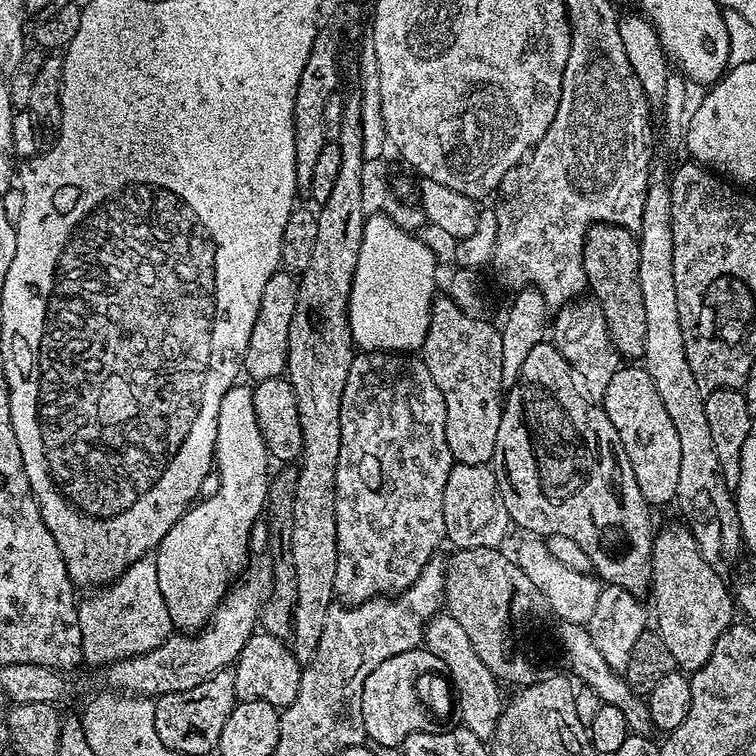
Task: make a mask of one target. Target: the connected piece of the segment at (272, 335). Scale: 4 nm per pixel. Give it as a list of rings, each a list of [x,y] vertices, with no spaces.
[[[277,270],[266,282],[266,290],[262,290],[262,302],[258,306],[258,318],[254,318],[254,330],[250,330],[250,342],[246,346],[243,375],[249,381],[265,380],[284,376],[288,367],[288,343],[290,342],[290,322],[294,318],[294,310],[298,302],[300,282],[289,272]]]

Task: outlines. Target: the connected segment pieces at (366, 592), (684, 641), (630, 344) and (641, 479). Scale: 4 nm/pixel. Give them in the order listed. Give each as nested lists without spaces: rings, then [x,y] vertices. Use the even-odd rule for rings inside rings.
[[[357,351],[352,357],[350,378],[346,378],[346,390],[342,390],[342,446],[338,446],[338,474],[336,475],[336,521],[338,522],[338,574],[334,578],[337,599],[346,606],[361,604],[379,595],[404,592],[422,574],[429,560],[437,555],[436,547],[445,543],[444,519],[442,518],[442,494],[446,490],[446,478],[453,466],[452,451],[446,442],[446,402],[442,390],[434,386],[430,370],[416,354],[398,352]]]
[[[687,526],[672,528],[669,532],[660,531],[652,541],[652,583],[650,585],[650,597],[656,603],[654,608],[654,628],[659,632],[662,642],[670,650],[674,658],[676,668],[691,674],[697,672],[714,654],[714,642],[734,623],[732,608],[734,612],[734,596],[728,593],[728,588],[724,585],[725,577],[721,573],[715,572],[702,558],[702,550],[694,538],[694,534]]]
[[[593,224],[584,238],[584,273],[588,279],[587,291],[606,314],[606,326],[617,352],[628,362],[636,362],[643,357],[646,350],[646,305],[642,302],[642,286],[638,280],[639,239],[633,229],[623,228],[617,224]]]
[[[642,366],[620,367],[614,378],[610,378],[602,407],[610,422],[614,422],[614,430],[618,430],[626,458],[630,458],[634,470],[634,482],[638,482],[644,501],[650,506],[671,505],[678,490],[682,446],[674,431],[674,422],[670,422],[670,414],[666,414],[666,406],[662,406],[662,398],[658,398],[658,390],[654,390],[650,374]]]

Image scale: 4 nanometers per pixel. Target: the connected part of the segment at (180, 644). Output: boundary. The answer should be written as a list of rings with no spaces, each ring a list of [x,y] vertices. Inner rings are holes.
[[[249,563],[242,579],[233,583],[230,591],[224,595],[224,601],[216,607],[211,620],[199,632],[171,634],[160,646],[150,649],[144,655],[126,657],[107,665],[107,687],[121,694],[155,698],[191,690],[193,686],[198,686],[198,682],[206,682],[206,678],[235,665],[246,642],[257,631],[260,612],[270,598],[271,588],[271,567],[267,563]]]

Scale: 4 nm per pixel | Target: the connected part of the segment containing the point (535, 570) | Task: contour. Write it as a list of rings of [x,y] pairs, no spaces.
[[[524,538],[514,551],[516,565],[534,582],[541,601],[552,607],[553,617],[556,620],[565,620],[575,624],[587,625],[590,614],[594,614],[594,606],[598,606],[598,594],[602,584],[595,575],[578,570],[570,570],[550,554],[547,543],[540,538]]]

